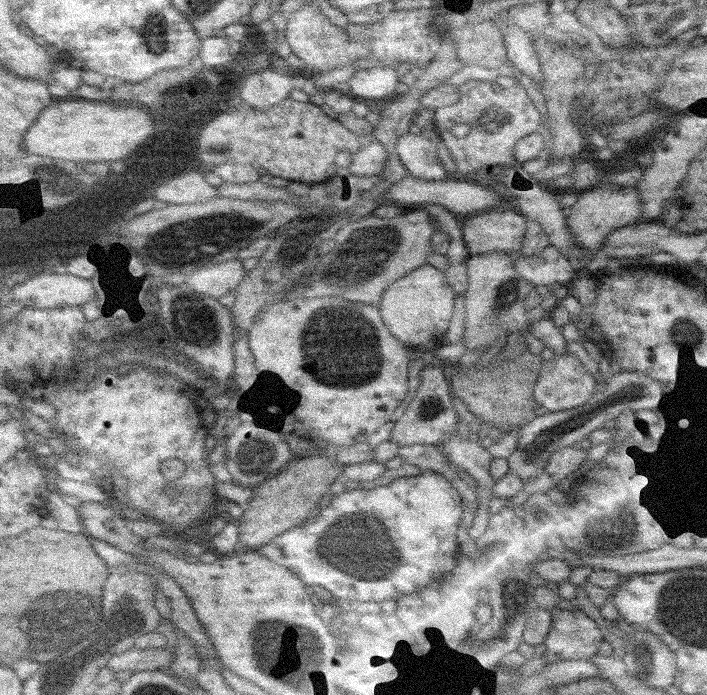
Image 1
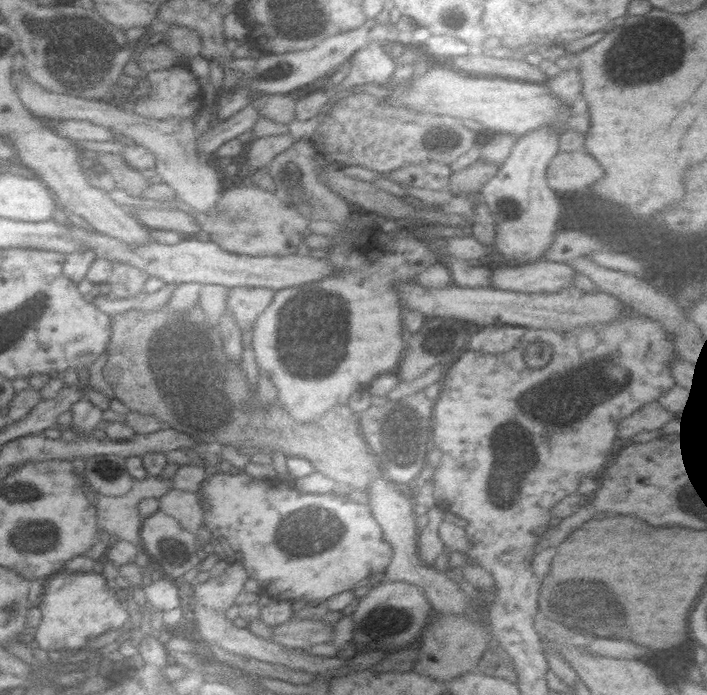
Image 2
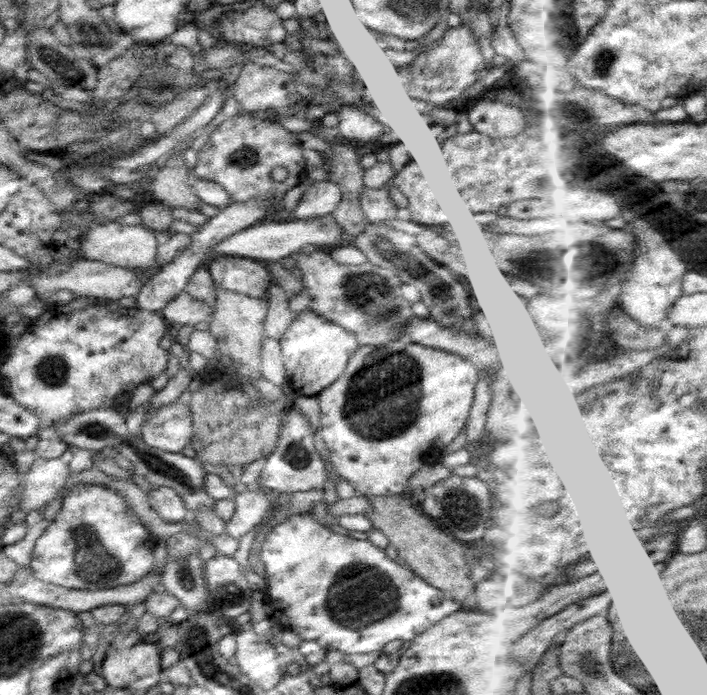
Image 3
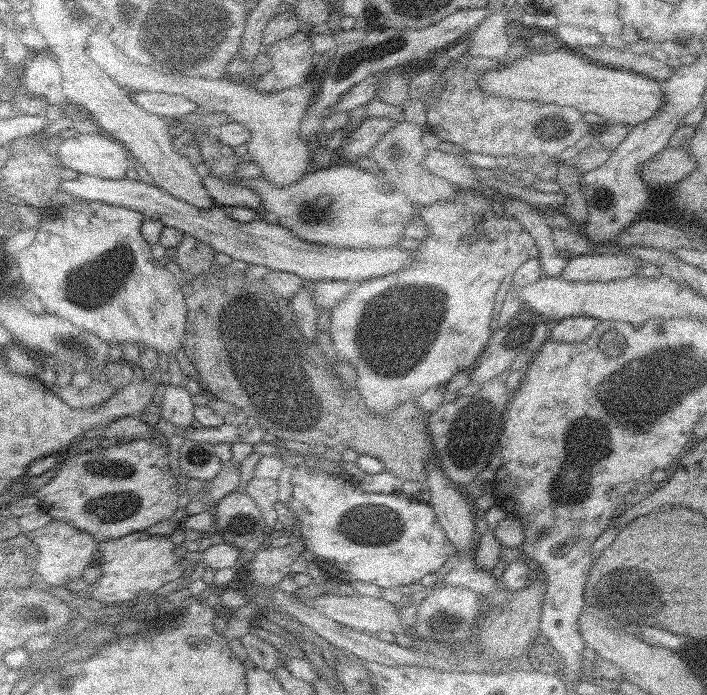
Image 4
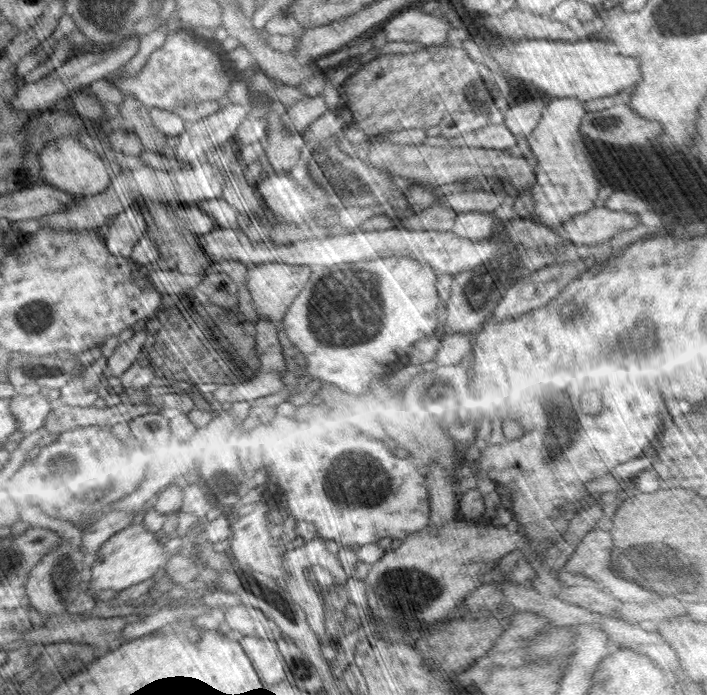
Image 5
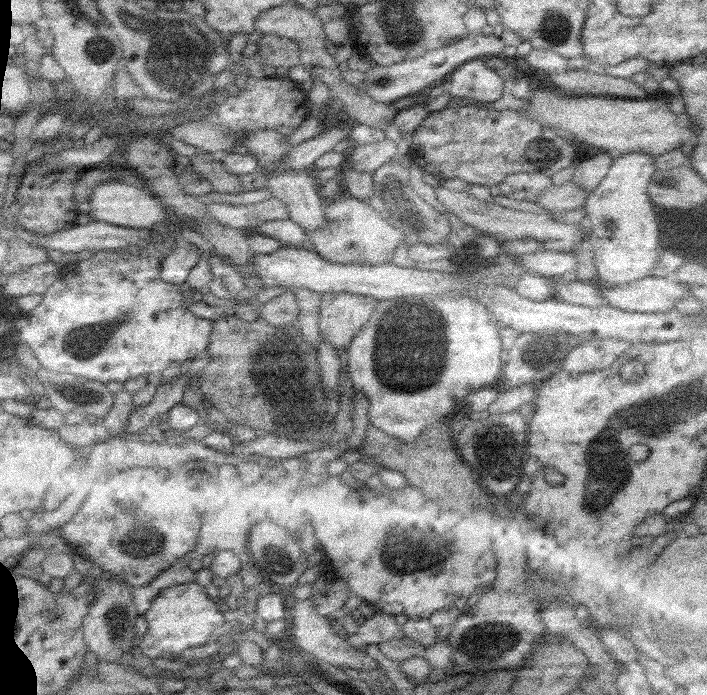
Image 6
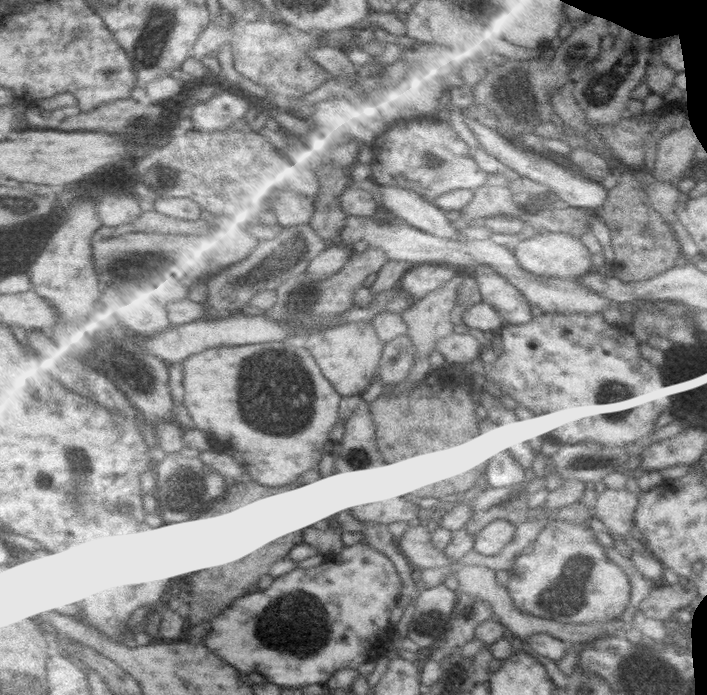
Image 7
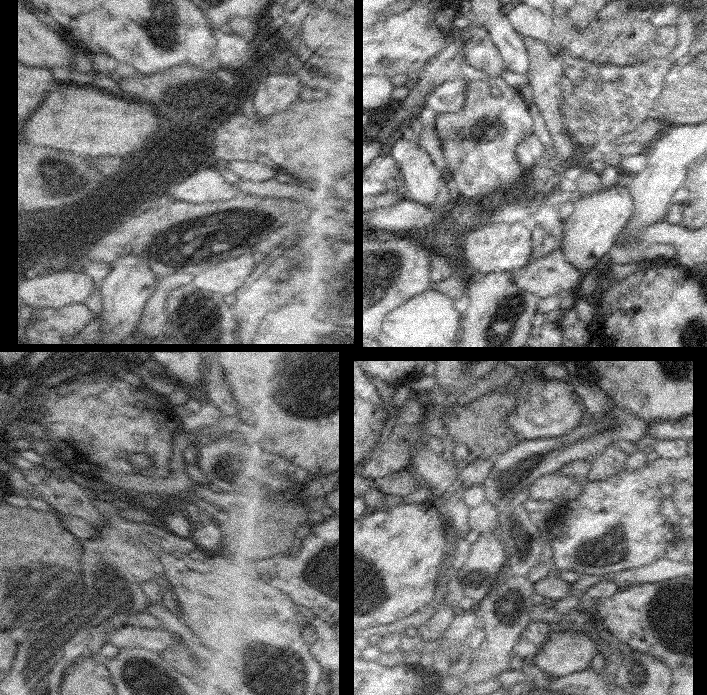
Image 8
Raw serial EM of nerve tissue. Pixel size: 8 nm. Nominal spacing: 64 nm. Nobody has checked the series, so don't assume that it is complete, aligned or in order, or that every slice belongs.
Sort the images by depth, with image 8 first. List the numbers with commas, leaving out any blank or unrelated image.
8, 1, 3, 7, 5, 6, 2, 4

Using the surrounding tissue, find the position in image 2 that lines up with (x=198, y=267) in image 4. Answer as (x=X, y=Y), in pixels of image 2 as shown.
(x=128, y=296)

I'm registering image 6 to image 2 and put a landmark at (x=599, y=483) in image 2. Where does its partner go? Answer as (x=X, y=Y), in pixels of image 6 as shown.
(x=691, y=501)

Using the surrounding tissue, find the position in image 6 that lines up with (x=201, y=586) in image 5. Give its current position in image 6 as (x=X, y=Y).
(x=260, y=665)

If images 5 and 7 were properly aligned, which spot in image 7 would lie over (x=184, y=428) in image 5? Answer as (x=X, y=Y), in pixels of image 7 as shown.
(x=459, y=544)

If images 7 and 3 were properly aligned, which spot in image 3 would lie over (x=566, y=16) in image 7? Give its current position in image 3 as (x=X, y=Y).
(x=108, y=2)

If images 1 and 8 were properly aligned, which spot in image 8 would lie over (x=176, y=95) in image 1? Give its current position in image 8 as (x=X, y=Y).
(x=188, y=91)

